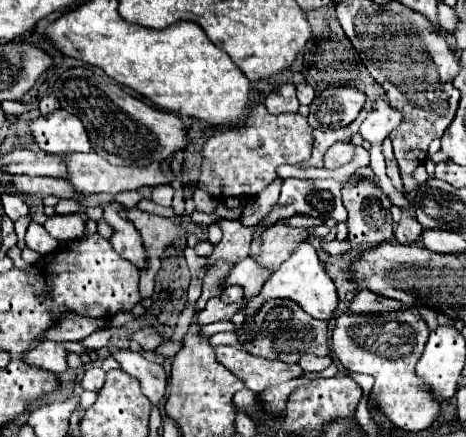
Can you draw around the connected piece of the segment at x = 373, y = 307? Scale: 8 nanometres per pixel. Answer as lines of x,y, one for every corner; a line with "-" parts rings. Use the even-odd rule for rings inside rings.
361,290
355,294
355,298
349,304
349,310
355,314
377,314
377,312
391,312
391,310
407,310
409,306
401,304
399,300
383,298
379,294
373,294
369,290

